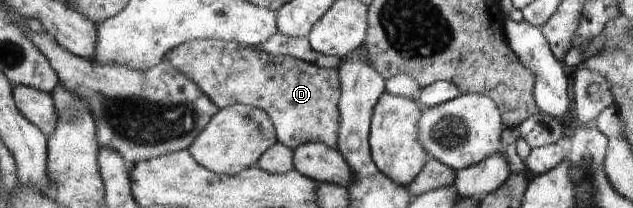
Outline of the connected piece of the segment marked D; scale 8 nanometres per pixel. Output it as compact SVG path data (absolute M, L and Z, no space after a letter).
M195 39L186 42L171 49L166 54L165 60L169 60L175 70L187 74L187 78L200 86L220 109L241 103L265 110L274 122L279 143L293 150L309 143L323 143L331 148L339 146L339 129L342 121L339 69L319 68L295 57L271 55L265 50L221 39Z

